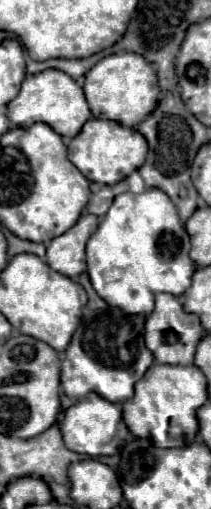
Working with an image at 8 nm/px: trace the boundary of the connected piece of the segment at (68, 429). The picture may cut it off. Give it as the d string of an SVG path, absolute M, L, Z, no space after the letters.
M86 396L86 400L80 400L66 410L60 430L66 448L70 448L72 452L88 456L112 456L118 450L118 422L120 422L120 442L122 442L128 436L128 428L124 426L120 408L116 404L110 404L108 400L102 400L100 396Z

